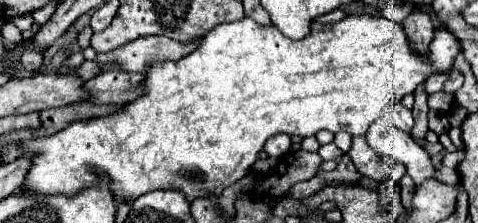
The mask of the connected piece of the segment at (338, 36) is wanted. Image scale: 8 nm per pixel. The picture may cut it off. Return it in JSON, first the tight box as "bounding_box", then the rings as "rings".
{"bounding_box":[17,16,459,204],"rings":[[[347,16],[345,20],[341,22],[335,22],[335,24],[319,24],[319,22],[313,22],[311,24],[311,32],[301,38],[301,40],[289,40],[287,36],[281,34],[281,30],[277,30],[273,24],[271,26],[261,26],[257,24],[255,20],[249,20],[249,18],[243,18],[239,22],[225,22],[225,24],[219,24],[215,26],[201,42],[201,46],[183,56],[181,60],[177,62],[171,62],[171,60],[163,60],[163,62],[157,62],[157,64],[149,64],[149,68],[145,70],[145,84],[141,84],[141,96],[133,102],[133,104],[125,104],[121,106],[121,110],[109,114],[109,116],[103,116],[103,118],[93,118],[93,120],[81,120],[77,124],[69,124],[69,128],[63,128],[61,132],[55,132],[53,136],[41,136],[37,140],[27,140],[27,142],[19,142],[17,148],[21,150],[21,154],[25,156],[31,156],[31,168],[19,188],[19,192],[25,192],[25,194],[39,194],[39,196],[53,196],[53,194],[63,194],[63,196],[75,196],[77,192],[89,188],[89,186],[97,186],[101,182],[101,174],[107,176],[109,180],[109,190],[113,192],[113,196],[121,202],[127,202],[131,204],[137,196],[149,192],[149,190],[179,190],[187,196],[187,200],[195,200],[199,196],[211,196],[211,194],[219,194],[225,186],[231,186],[233,182],[241,180],[253,166],[253,162],[257,160],[259,152],[263,150],[265,142],[279,134],[279,132],[285,132],[289,136],[315,136],[319,130],[329,130],[333,134],[345,130],[349,132],[351,136],[359,136],[359,134],[365,134],[369,130],[369,126],[381,116],[381,112],[399,102],[405,94],[411,94],[417,84],[421,84],[425,78],[429,78],[431,74],[439,72],[439,70],[451,70],[451,64],[453,64],[453,58],[459,54],[459,42],[453,34],[445,32],[445,30],[435,30],[435,38],[429,46],[429,56],[425,60],[421,60],[419,56],[415,56],[415,52],[409,48],[409,42],[407,42],[407,36],[403,32],[403,28],[395,22],[391,22],[389,18],[385,16]]]}

